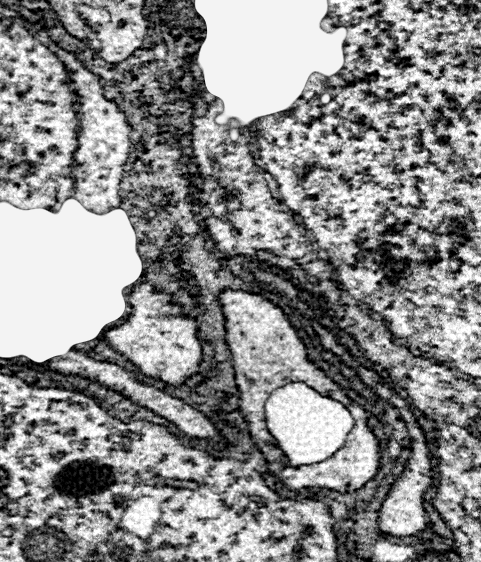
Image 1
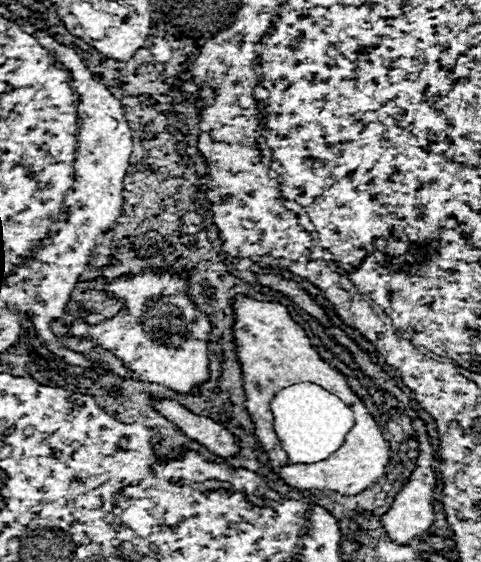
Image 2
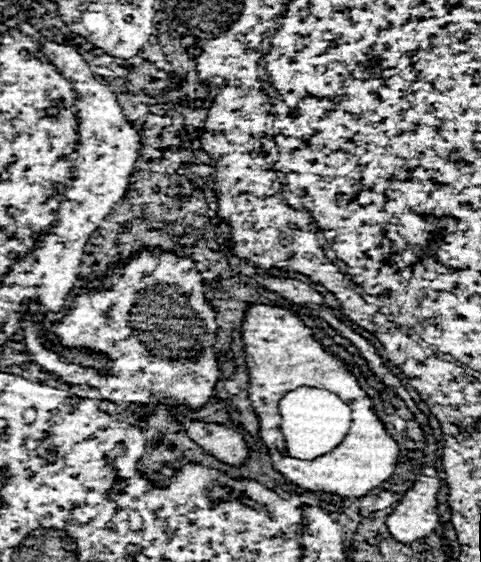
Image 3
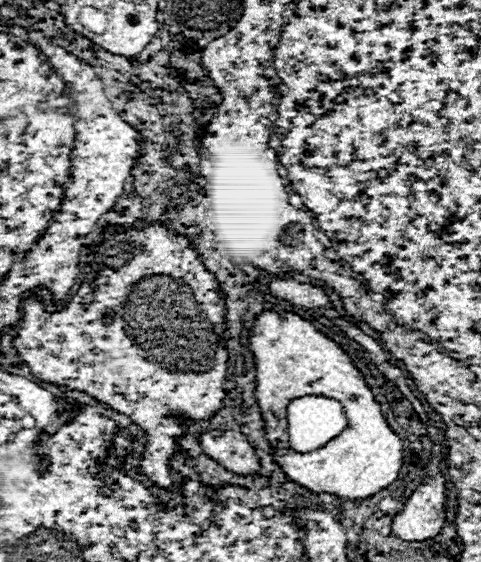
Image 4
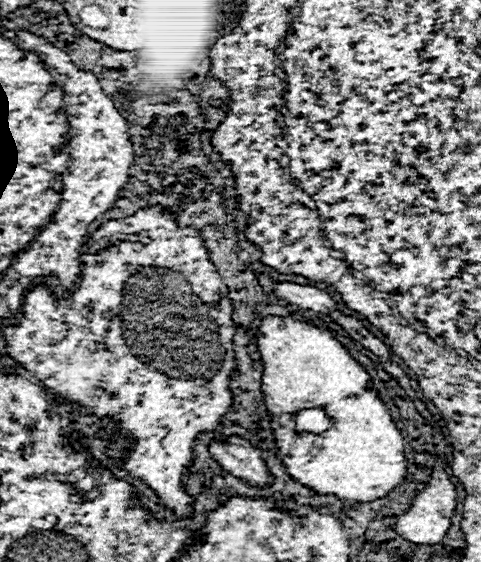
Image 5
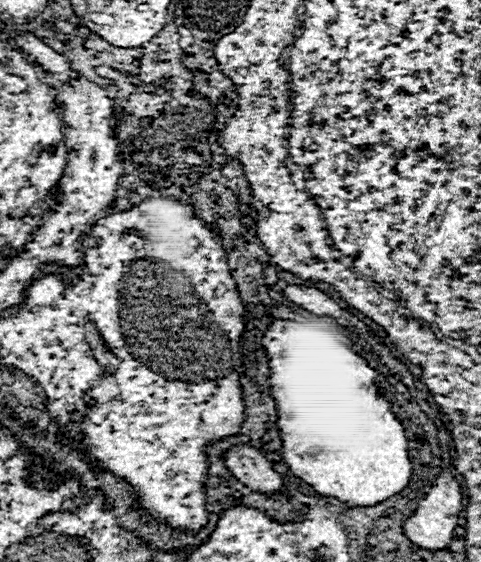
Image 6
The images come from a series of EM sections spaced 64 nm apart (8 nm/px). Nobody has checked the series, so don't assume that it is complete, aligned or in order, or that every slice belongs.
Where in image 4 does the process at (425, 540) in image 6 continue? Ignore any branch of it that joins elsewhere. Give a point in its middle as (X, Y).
(423, 516)

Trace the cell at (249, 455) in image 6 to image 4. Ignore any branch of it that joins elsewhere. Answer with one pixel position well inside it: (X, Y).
(231, 449)

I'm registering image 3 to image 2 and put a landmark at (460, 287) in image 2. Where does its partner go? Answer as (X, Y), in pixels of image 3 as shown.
(460, 287)

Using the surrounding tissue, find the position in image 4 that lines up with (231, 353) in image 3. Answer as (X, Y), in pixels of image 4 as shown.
(231, 353)

